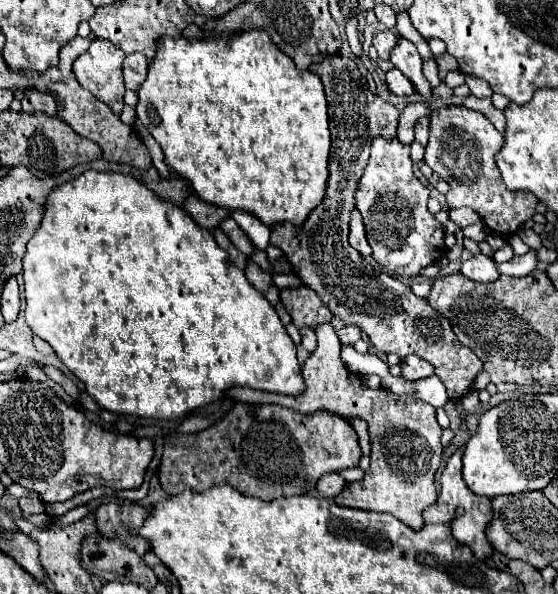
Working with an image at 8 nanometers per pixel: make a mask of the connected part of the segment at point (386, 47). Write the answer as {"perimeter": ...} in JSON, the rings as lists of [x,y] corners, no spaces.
{"perimeter":[[[389,32],[389,34],[377,34],[373,38],[373,46],[377,48],[377,54],[381,60],[389,60],[389,54],[393,50],[393,46],[397,46],[397,34]]]}

